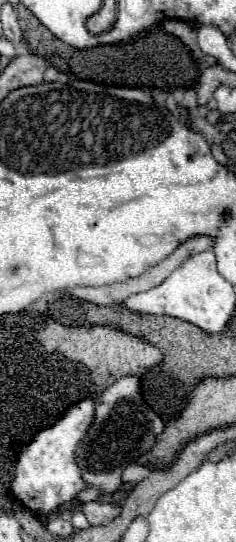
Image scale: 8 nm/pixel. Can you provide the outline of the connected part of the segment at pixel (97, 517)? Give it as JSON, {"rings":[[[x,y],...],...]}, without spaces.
{"rings":[[[86,502],[82,504],[82,512],[92,526],[100,526],[104,522],[110,522],[116,514],[120,514],[120,508],[104,502]]]}

